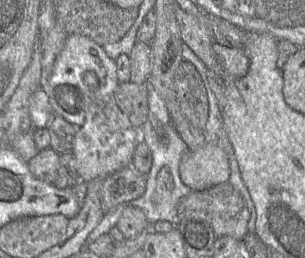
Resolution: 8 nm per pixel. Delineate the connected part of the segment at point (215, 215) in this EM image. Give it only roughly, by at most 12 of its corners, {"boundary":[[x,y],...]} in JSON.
{"boundary":[[228,181],[192,190],[180,220],[204,220],[216,238],[242,240],[250,211]]}

